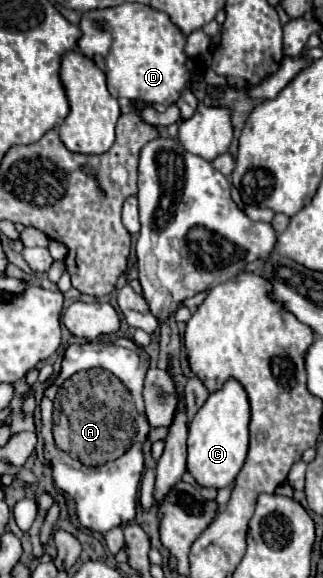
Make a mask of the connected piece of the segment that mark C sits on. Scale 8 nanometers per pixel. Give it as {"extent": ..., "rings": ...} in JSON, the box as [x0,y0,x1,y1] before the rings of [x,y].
{"extent":[188,377,248,489],"rings":[[[230,377],[222,389],[210,393],[206,403],[188,425],[188,471],[194,475],[200,487],[222,489],[236,479],[248,453],[248,423],[248,395],[240,381]]]}

